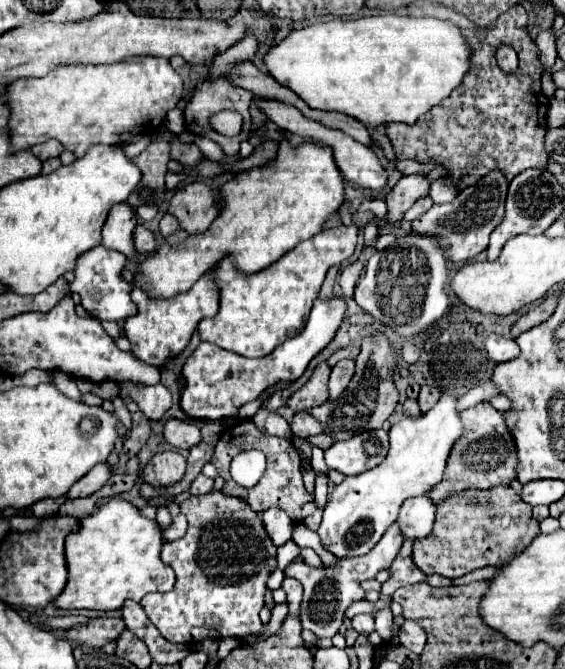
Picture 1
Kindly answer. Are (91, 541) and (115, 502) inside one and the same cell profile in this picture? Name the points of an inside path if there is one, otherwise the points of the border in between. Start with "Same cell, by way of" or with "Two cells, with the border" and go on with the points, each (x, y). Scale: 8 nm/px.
Same cell, by way of (103, 536)

